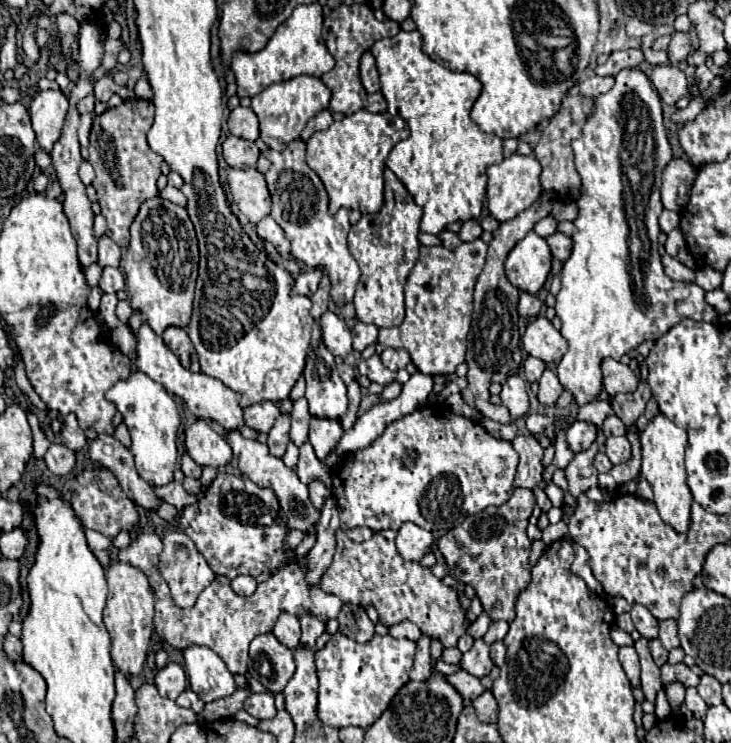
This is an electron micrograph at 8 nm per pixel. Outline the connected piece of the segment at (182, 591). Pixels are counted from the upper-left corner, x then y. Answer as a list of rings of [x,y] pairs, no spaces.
[[[171,530],[165,534],[163,538],[163,552],[159,556],[159,570],[161,576],[167,580],[169,588],[171,588],[171,596],[173,602],[181,608],[191,608],[197,600],[197,596],[213,582],[215,574],[209,568],[209,564],[205,562],[205,558],[201,558],[201,554],[197,552],[195,544],[189,540],[189,536],[185,532],[179,530]]]

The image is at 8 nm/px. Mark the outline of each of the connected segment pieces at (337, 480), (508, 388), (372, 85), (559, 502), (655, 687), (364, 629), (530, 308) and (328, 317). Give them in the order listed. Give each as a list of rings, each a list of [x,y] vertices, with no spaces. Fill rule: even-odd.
[[[447,406],[417,410],[401,420],[391,422],[385,432],[367,448],[355,450],[345,458],[339,470],[333,472],[333,496],[341,506],[341,520],[345,526],[367,526],[373,532],[385,528],[399,530],[405,522],[415,522],[425,530],[447,532],[465,516],[485,510],[487,506],[501,506],[513,494],[513,478],[517,470],[517,452],[511,442],[497,440],[485,432],[483,426],[473,424],[463,416],[453,414]],[[437,490],[439,490],[439,528],[437,528]]]
[[[513,374],[509,376],[507,384],[501,390],[501,402],[509,410],[511,418],[517,420],[519,416],[525,416],[529,410],[529,396],[527,396],[527,384],[521,376]]]
[[[365,52],[361,56],[361,66],[359,66],[359,72],[361,72],[361,82],[367,90],[367,94],[373,94],[373,92],[379,92],[379,74],[377,74],[377,68],[375,68],[375,58],[371,56],[371,52]]]
[[[553,482],[546,486],[544,491],[554,507],[561,507],[563,505],[564,492]]]
[[[643,636],[635,642],[635,650],[637,650],[639,662],[641,662],[641,690],[643,690],[643,694],[645,694],[645,698],[649,702],[655,702],[655,694],[661,690],[663,684],[661,684],[659,668],[653,662],[649,646],[647,646],[647,640]]]
[[[343,604],[343,610],[337,620],[339,620],[339,630],[357,642],[369,642],[369,638],[373,638],[375,634],[375,626],[365,614],[363,606]]]
[[[521,292],[519,304],[517,304],[519,316],[523,316],[523,318],[533,318],[533,316],[539,314],[539,308],[541,308],[541,302],[539,302],[537,296],[527,294],[527,292]]]
[[[329,310],[321,316],[321,342],[333,356],[345,358],[351,352],[349,326]]]

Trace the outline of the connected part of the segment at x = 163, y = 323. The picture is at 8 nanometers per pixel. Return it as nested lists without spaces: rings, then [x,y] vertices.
[[[155,196],[145,200],[137,218],[131,224],[131,244],[125,256],[125,290],[131,294],[133,316],[129,318],[131,332],[137,334],[137,324],[149,324],[149,328],[161,336],[165,328],[187,328],[193,312],[193,292],[199,266],[199,248],[193,224],[185,208]]]

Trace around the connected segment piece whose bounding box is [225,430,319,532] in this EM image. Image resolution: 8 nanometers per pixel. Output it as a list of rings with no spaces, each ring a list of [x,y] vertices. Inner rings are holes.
[[[229,430],[225,434],[225,440],[233,448],[233,452],[239,456],[239,470],[249,480],[253,480],[257,486],[261,486],[261,488],[273,488],[273,492],[277,494],[277,498],[281,502],[281,508],[285,510],[285,514],[289,518],[289,528],[293,528],[293,530],[299,528],[303,532],[313,532],[315,524],[317,524],[317,518],[319,518],[319,510],[309,502],[307,486],[297,478],[295,470],[287,468],[281,458],[269,454],[267,444],[257,442],[257,440],[247,440],[237,430]]]

